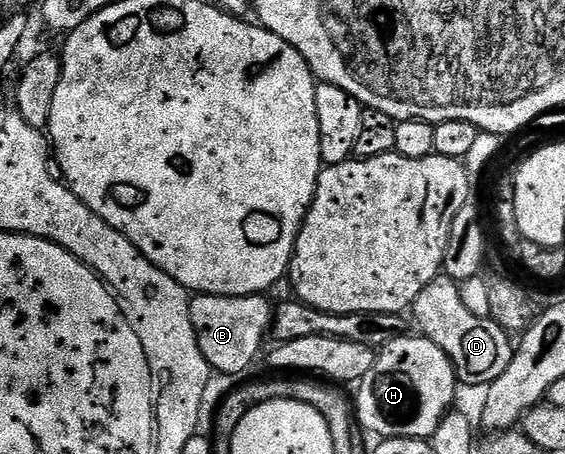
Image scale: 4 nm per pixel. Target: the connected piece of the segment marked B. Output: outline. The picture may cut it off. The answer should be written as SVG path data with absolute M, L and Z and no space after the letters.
M195 294L190 300L192 323L200 345L200 353L215 372L222 375L242 375L258 359L262 342L274 326L275 304L261 295Z

